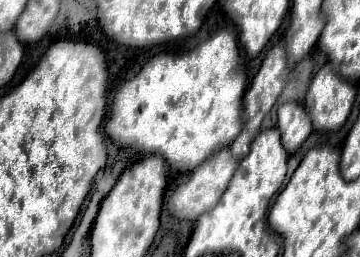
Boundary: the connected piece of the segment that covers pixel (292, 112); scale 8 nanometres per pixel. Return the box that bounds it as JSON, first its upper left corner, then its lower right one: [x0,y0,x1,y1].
[278,103,312,153]

